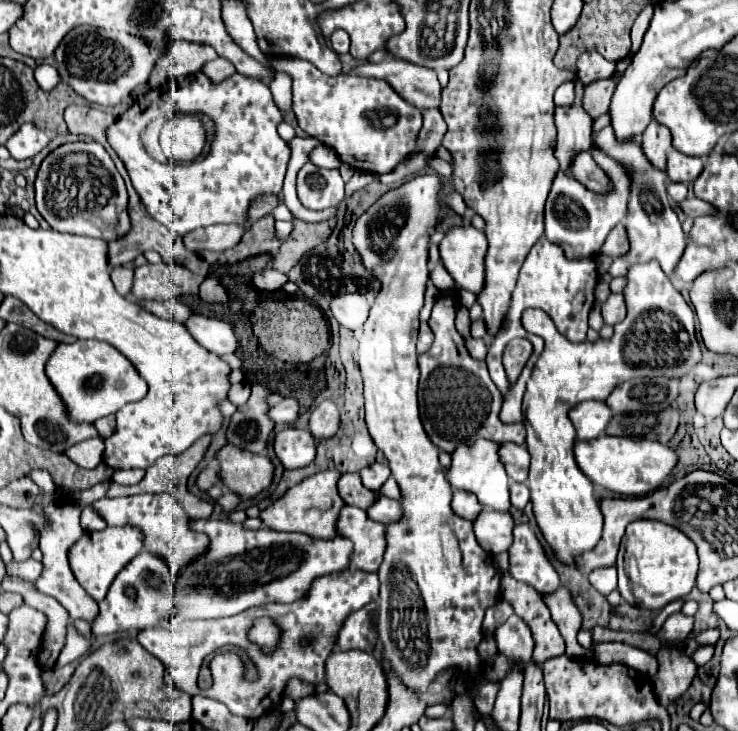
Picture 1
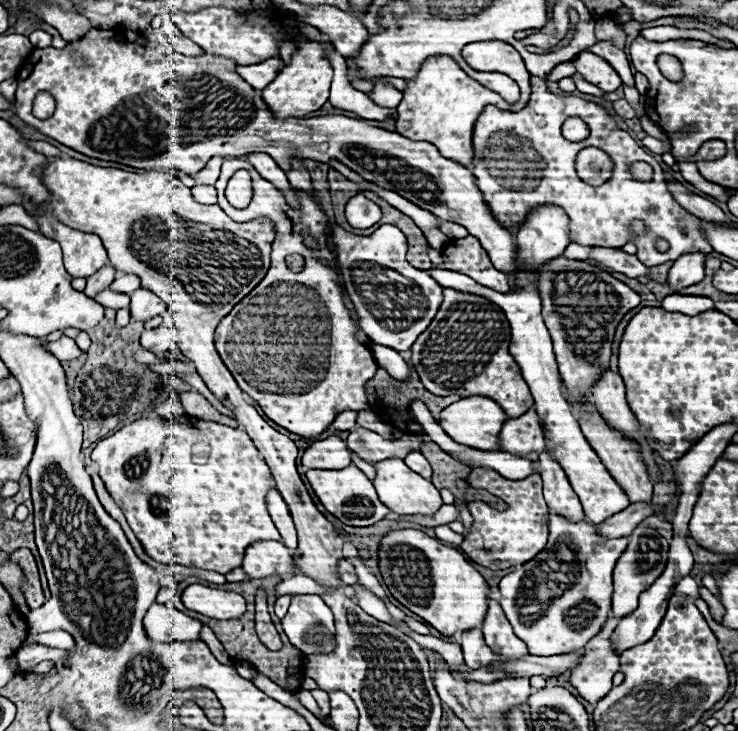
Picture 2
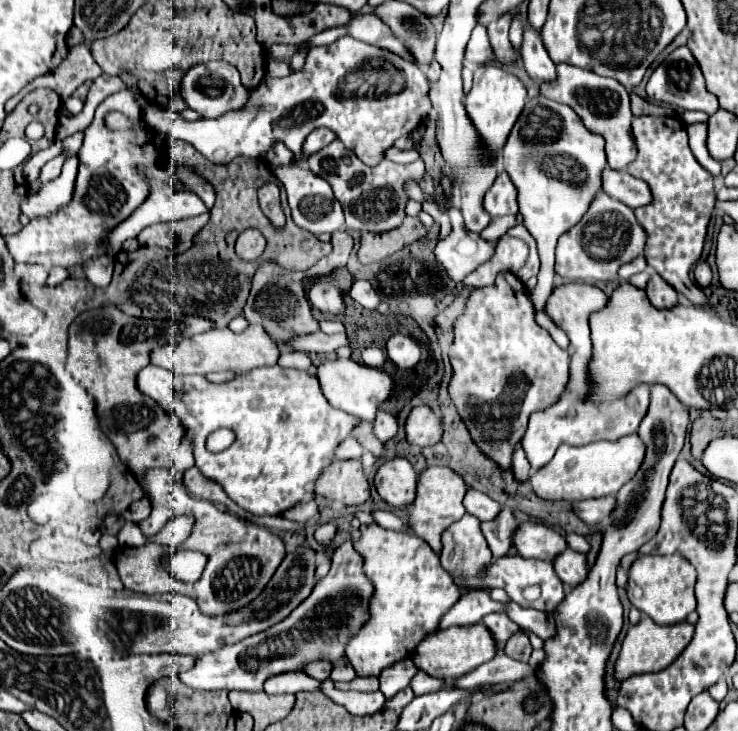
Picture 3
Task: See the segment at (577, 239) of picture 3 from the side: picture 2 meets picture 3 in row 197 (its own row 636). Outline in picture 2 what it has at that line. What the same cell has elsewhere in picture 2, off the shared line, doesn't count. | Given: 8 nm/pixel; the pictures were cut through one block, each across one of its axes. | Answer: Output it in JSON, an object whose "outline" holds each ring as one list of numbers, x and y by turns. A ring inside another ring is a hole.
{"outline":[[610,616,602,632,596,634,594,640,590,640,584,646,586,654,582,656,578,668,574,668,570,676,570,684,578,690,578,694,584,700,592,704,610,692,612,676,620,668,618,654,614,652,612,642,610,642,610,636,616,624,618,620]]}

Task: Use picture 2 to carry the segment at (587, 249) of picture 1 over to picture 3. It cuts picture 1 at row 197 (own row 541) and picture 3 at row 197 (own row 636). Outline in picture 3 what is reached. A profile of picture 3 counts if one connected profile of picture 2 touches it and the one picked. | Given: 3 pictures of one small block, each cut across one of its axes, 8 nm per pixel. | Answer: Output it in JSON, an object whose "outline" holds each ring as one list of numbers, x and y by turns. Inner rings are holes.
{"outline":[[536,96,528,100,516,120,502,148,502,160,504,170,518,188,524,226,538,242,542,268,538,284,532,290,532,302,536,302,536,310,542,310,554,288,556,240,584,216,594,194,600,190,600,174,606,166,604,138,590,132,570,106]]}

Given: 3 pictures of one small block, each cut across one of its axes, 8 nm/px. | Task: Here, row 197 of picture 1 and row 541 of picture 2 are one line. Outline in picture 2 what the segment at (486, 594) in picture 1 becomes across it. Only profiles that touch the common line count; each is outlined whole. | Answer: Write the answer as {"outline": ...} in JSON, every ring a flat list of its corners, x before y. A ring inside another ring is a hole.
{"outline":[[390,530,382,536,378,568,390,594,440,634,452,636,456,632,482,628,490,588,460,550,446,546,420,530]]}

